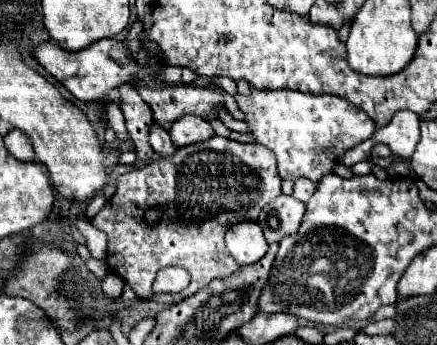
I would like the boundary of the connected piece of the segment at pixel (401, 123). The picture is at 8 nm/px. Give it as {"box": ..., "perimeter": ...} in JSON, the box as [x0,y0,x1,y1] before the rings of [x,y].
{"box":[370,111,420,159],"perimeter":[[[396,111],[392,121],[372,135],[370,143],[372,145],[384,143],[392,149],[394,155],[402,159],[410,159],[420,137],[418,125],[420,125],[420,117],[414,111]]]}

